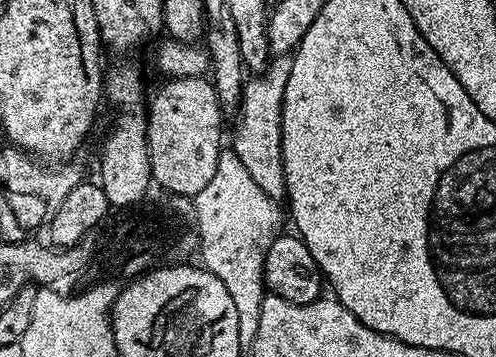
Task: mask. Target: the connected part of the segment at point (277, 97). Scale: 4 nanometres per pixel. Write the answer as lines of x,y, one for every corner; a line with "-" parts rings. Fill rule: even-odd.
277,54
271,63
252,80
246,79
240,89
241,113
237,116
237,129
233,132
232,155
241,163
243,170
272,198
282,195
284,177
281,175
281,96
291,74
292,55

